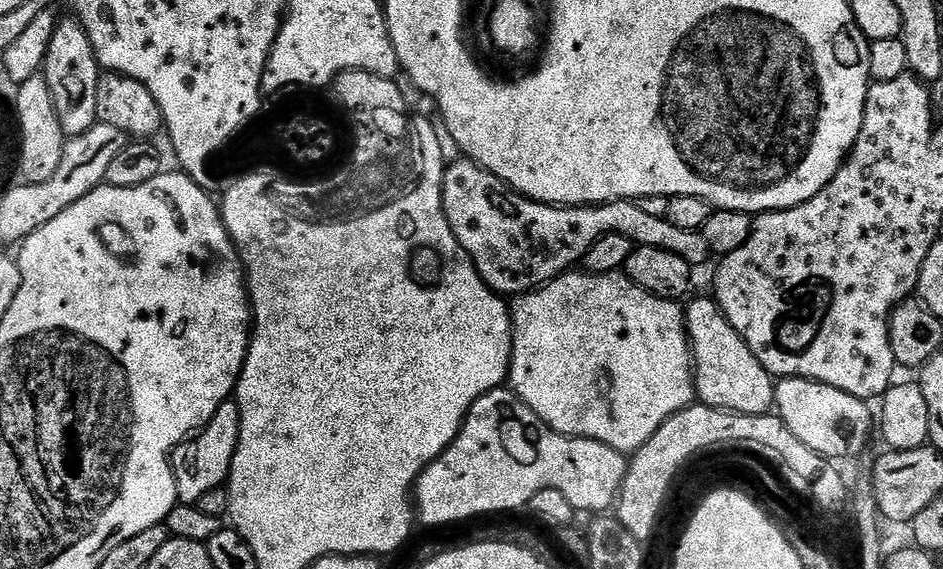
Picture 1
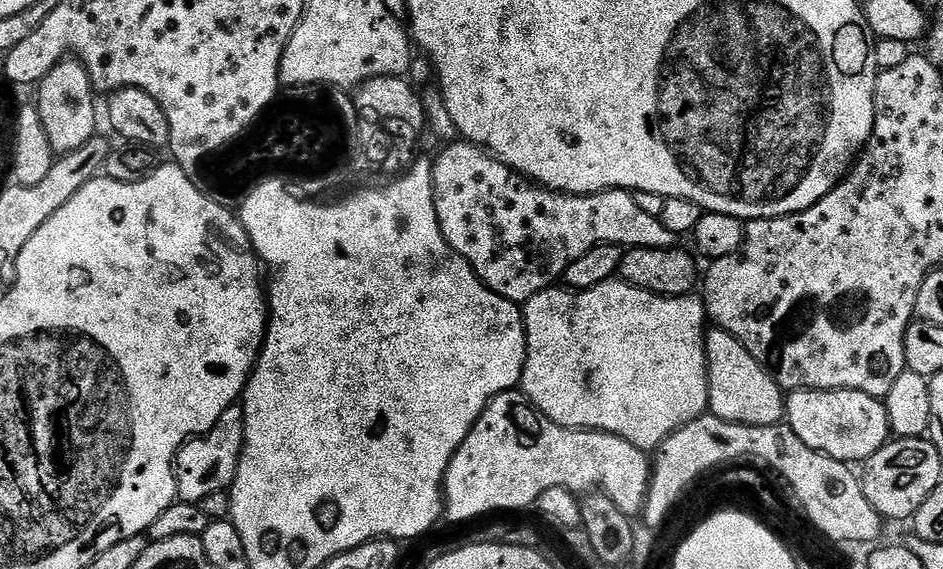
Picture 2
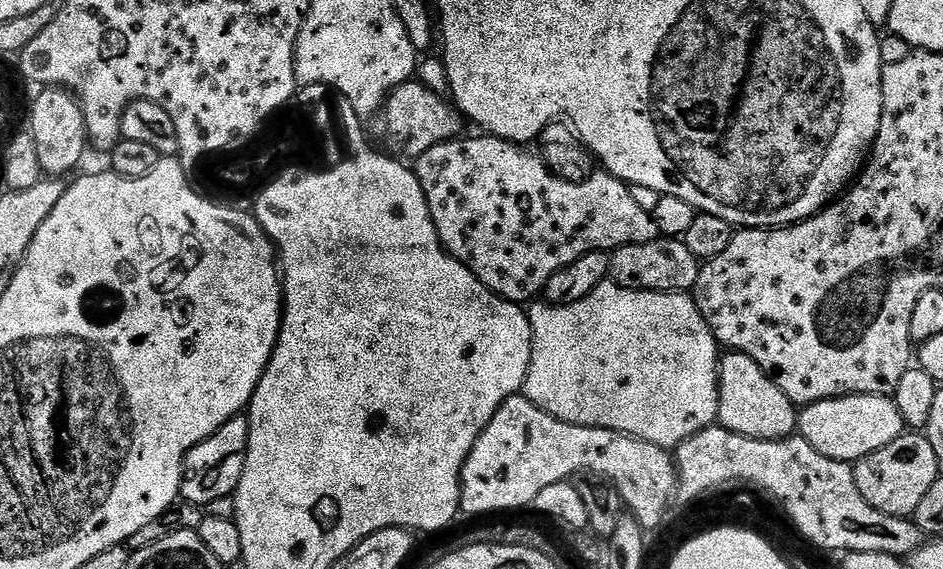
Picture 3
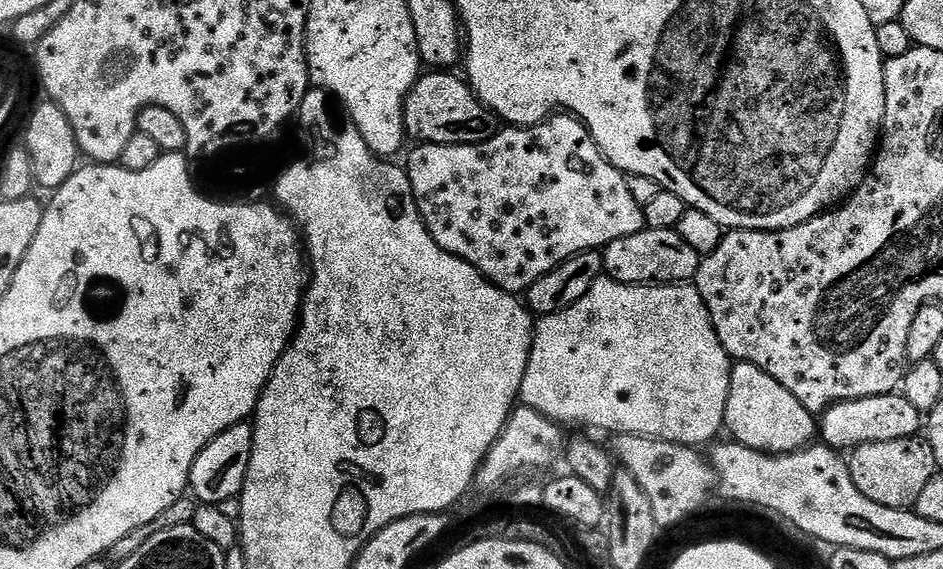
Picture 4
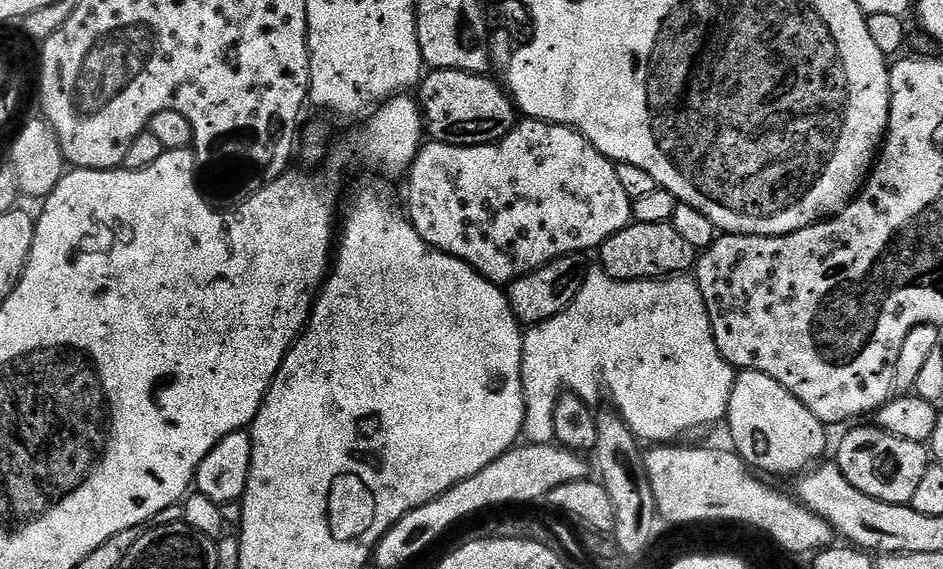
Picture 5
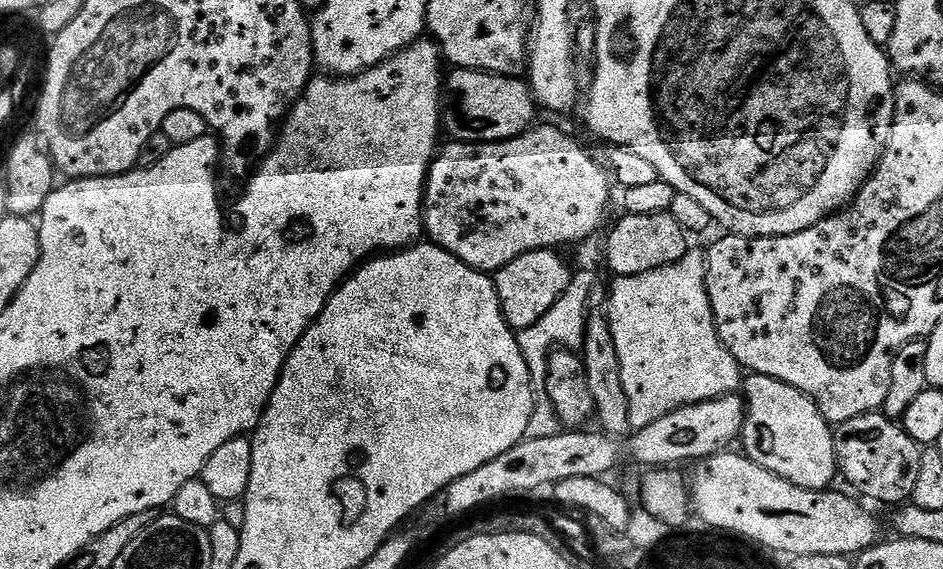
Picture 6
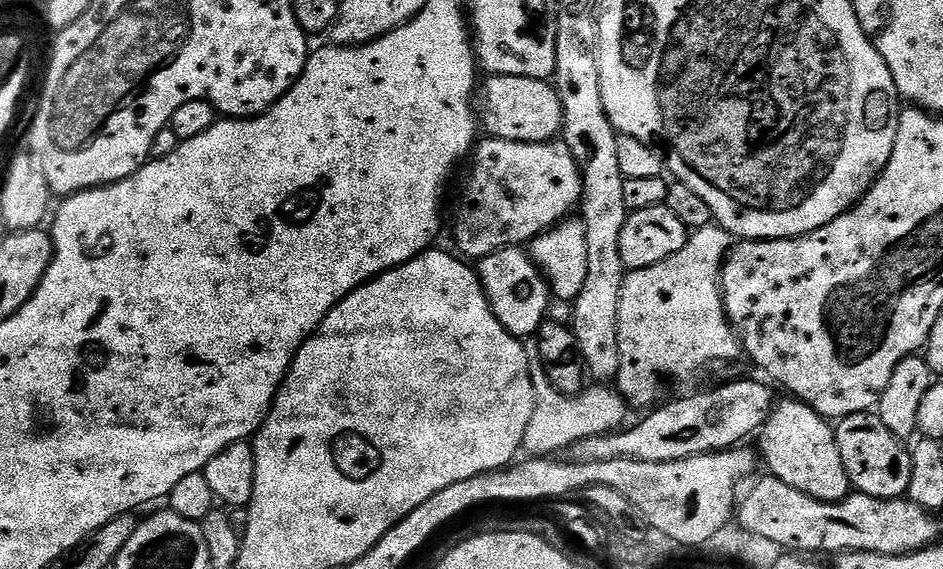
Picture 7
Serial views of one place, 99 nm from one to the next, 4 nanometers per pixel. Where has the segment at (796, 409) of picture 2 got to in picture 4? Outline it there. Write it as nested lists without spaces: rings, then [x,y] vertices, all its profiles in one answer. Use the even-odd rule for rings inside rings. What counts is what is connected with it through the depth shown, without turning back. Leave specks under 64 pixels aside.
[[[903,394],[843,400],[827,408],[818,420],[819,439],[824,439],[821,441],[827,447],[837,450],[851,450],[870,442],[894,442],[898,438],[910,438],[917,435],[921,428],[922,413],[914,410]]]

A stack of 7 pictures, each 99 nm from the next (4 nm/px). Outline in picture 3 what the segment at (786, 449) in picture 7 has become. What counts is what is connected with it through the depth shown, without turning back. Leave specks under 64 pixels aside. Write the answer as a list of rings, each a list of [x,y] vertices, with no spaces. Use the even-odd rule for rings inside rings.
[[[725,351],[720,358],[719,427],[759,440],[784,440],[798,428],[798,408],[750,358],[741,352]]]

